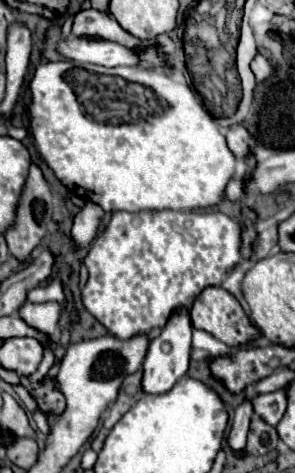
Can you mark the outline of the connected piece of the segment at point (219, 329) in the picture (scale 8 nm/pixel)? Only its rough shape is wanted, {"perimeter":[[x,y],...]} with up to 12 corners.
{"perimeter":[[206,288],[190,308],[192,326],[228,346],[258,338],[240,302]]}

